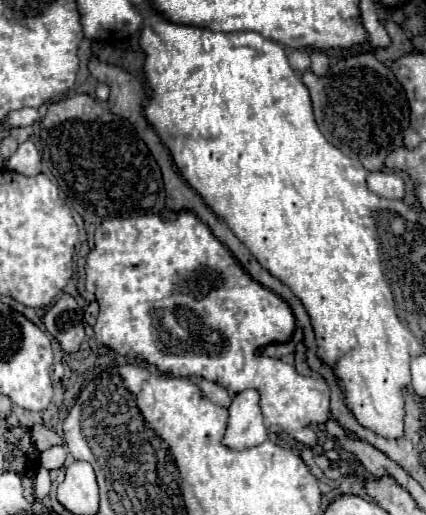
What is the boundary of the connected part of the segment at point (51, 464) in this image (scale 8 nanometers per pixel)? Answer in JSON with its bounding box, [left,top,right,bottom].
[40,445,68,471]

